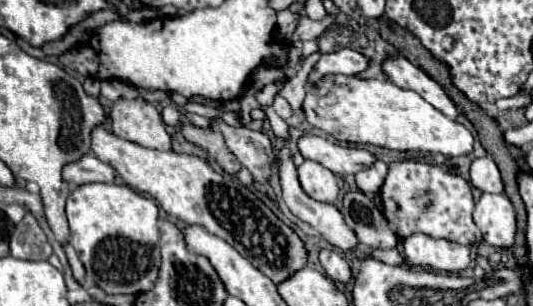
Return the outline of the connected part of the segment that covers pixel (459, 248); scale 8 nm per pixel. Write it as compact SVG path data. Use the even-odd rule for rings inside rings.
M412 233L404 241L404 257L412 265L448 273L458 273L466 269L472 259L466 245L448 239L434 239L424 233Z

